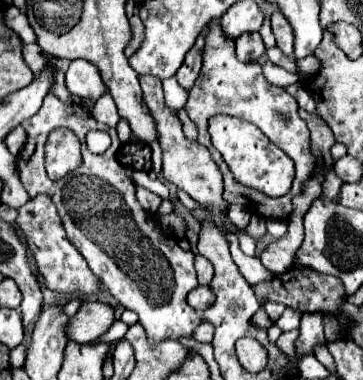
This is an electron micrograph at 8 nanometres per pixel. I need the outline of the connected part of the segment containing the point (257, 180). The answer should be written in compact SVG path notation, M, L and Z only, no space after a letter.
M214 116L208 120L208 132L212 138L212 146L222 154L230 172L238 182L252 186L268 196L284 196L294 180L294 162L286 156L278 146L268 142L264 134L256 126L246 120L232 116Z

